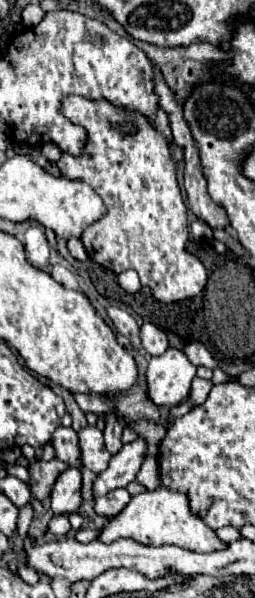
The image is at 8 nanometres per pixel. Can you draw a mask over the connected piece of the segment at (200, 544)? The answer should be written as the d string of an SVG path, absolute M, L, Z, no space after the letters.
M157 487L153 491L143 491L139 495L133 495L127 507L115 515L115 519L109 519L99 533L99 541L113 543L121 537L133 539L143 545L179 545L189 551L197 553L209 553L223 549L225 543L215 535L211 527L207 527L197 515L189 511L189 499L183 493L169 491L165 487Z

